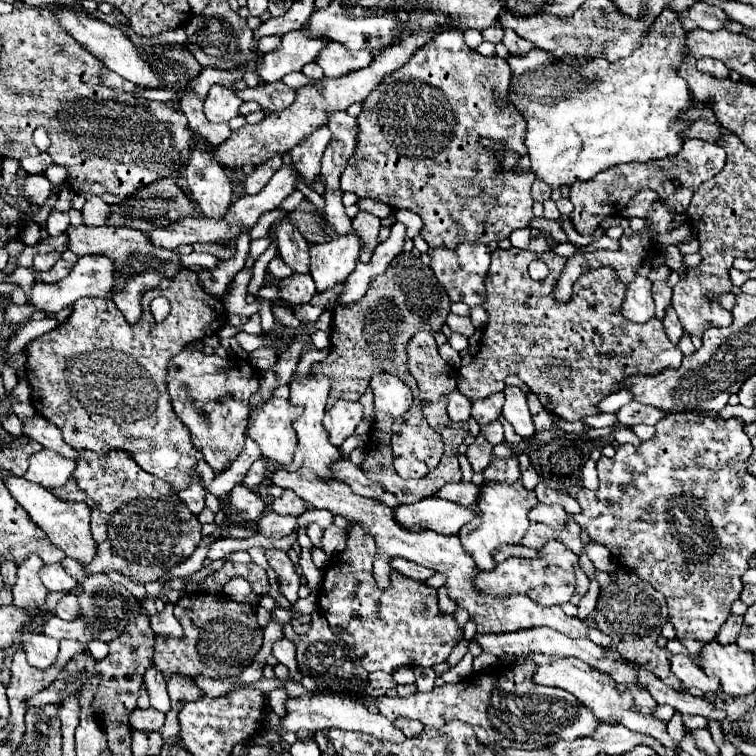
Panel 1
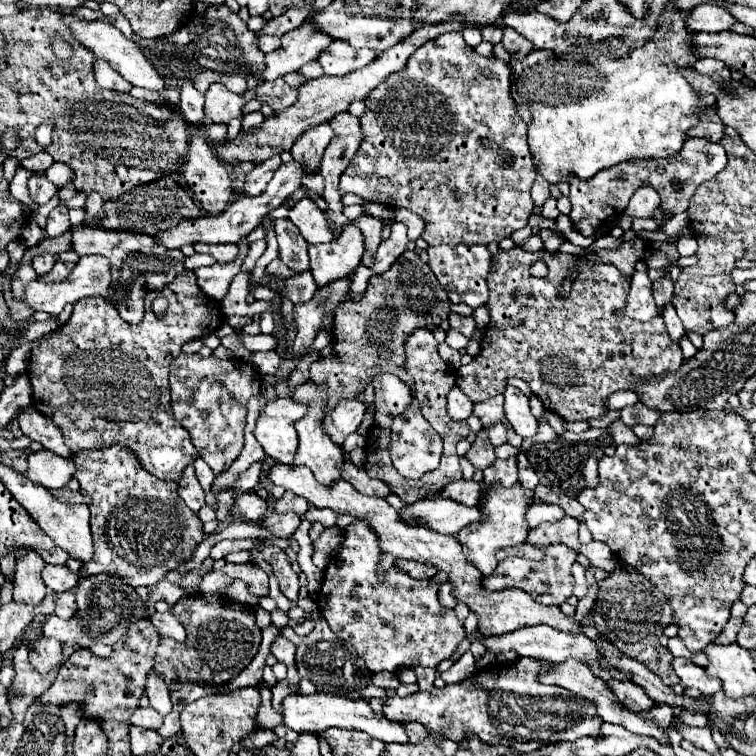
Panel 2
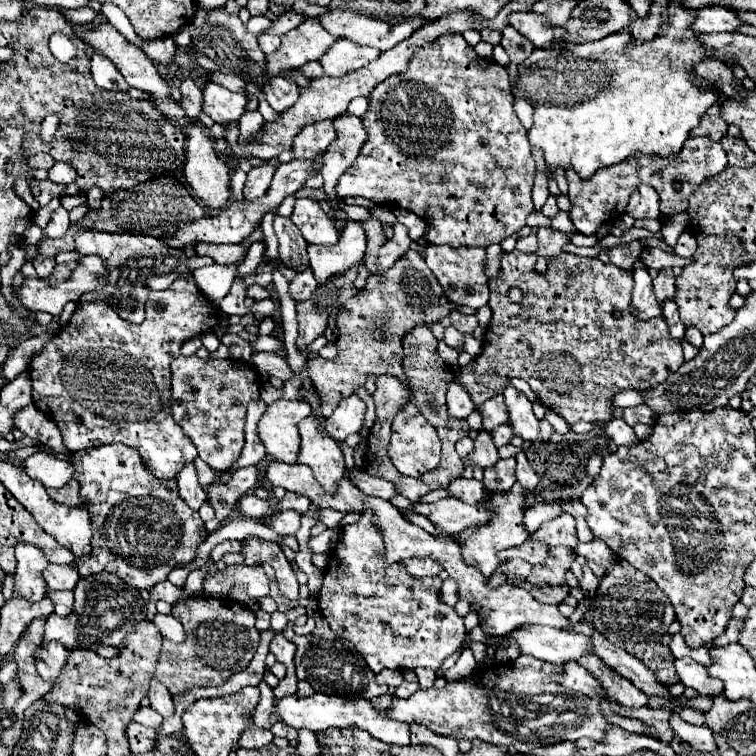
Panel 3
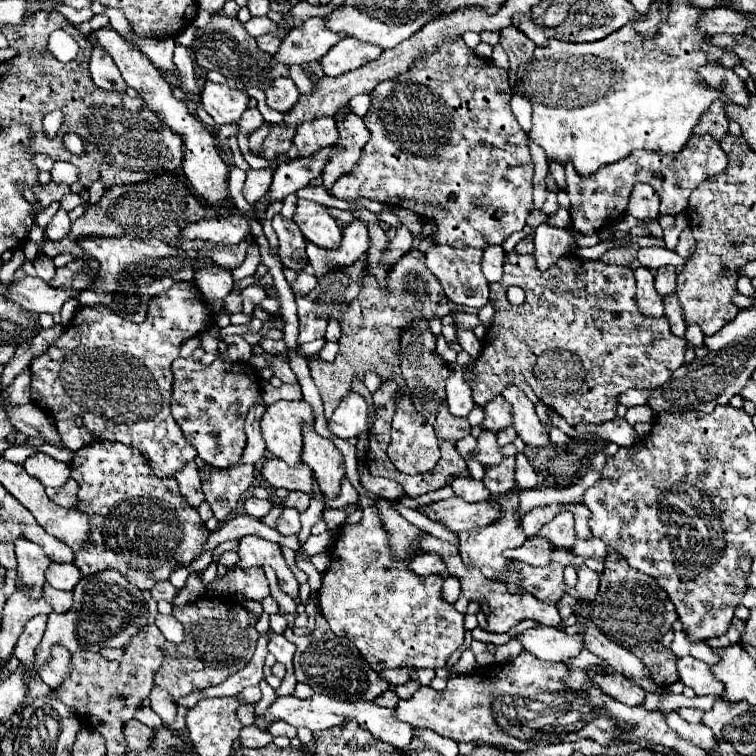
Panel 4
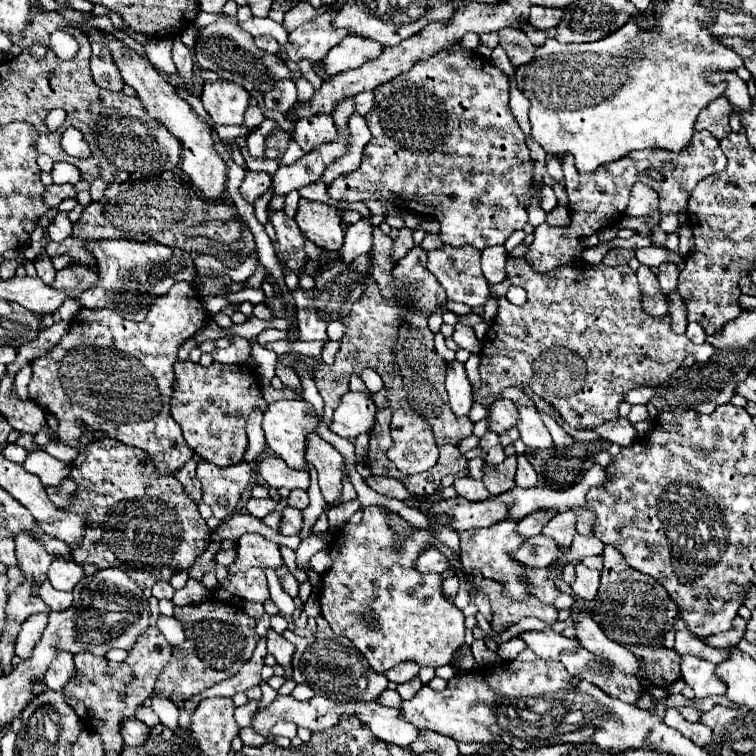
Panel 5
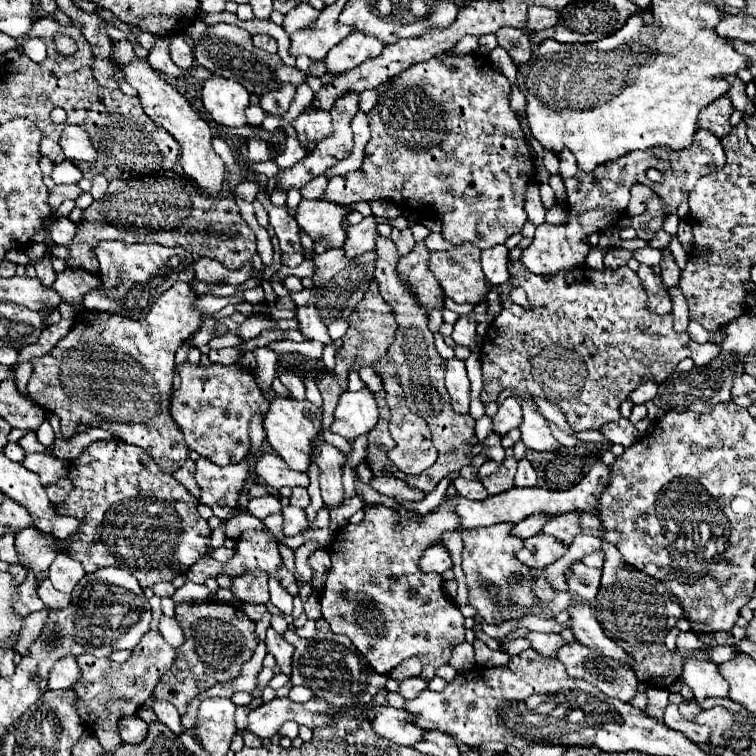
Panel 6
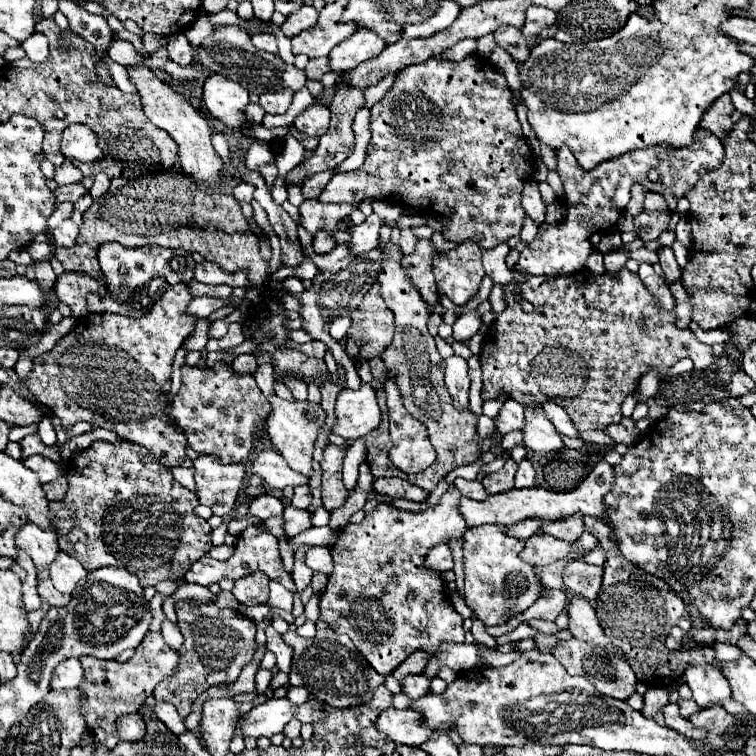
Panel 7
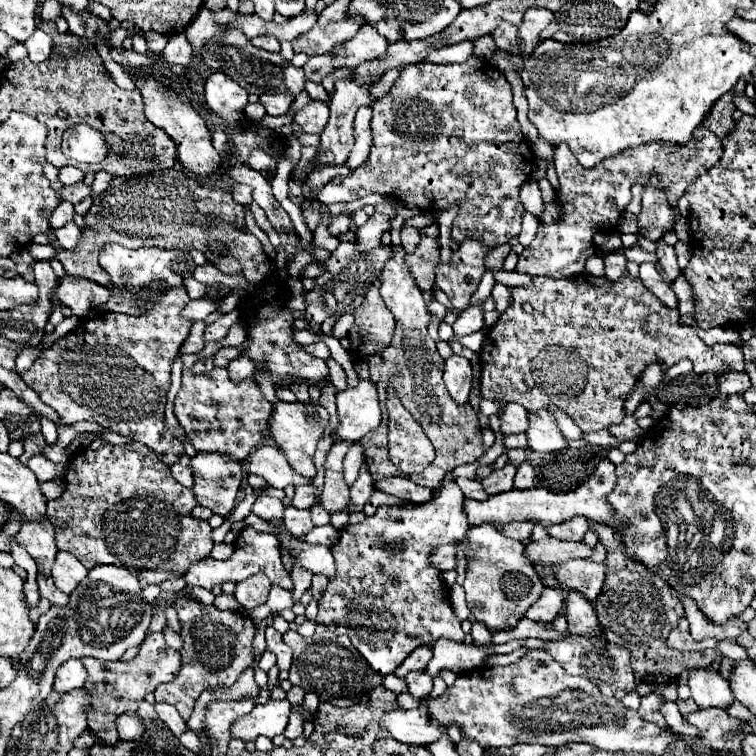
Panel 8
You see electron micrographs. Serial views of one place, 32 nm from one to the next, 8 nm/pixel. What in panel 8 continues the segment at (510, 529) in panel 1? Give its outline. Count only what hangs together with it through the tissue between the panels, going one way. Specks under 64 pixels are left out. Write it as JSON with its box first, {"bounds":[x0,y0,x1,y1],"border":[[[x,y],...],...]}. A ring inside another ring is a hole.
{"bounds":[464,526,546,630],"border":[[[472,526],[468,530],[468,538],[472,544],[472,562],[468,564],[464,590],[472,618],[484,622],[490,630],[516,628],[518,620],[522,620],[526,610],[540,598],[546,588],[544,582],[524,556],[522,542],[502,536],[496,526]]]}

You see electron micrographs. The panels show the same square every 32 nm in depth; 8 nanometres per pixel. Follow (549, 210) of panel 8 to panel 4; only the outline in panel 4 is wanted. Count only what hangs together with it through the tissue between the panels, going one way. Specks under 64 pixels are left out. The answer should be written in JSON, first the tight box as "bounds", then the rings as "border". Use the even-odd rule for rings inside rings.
{"bounds":[548,207,572,228],"border":[[[560,207],[554,215],[549,216],[548,224],[557,228],[572,228],[570,212]]]}

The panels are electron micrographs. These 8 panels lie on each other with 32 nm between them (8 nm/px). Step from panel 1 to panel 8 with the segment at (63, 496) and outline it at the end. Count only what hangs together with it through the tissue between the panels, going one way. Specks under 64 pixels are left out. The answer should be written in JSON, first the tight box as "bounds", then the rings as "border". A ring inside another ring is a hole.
{"bounds":[40,478,64,500],"border":[[[56,478],[56,480],[42,482],[42,484],[40,484],[40,490],[42,490],[42,494],[44,494],[48,500],[54,500],[54,498],[58,498],[58,496],[64,492],[64,480],[62,480],[62,478]]]}

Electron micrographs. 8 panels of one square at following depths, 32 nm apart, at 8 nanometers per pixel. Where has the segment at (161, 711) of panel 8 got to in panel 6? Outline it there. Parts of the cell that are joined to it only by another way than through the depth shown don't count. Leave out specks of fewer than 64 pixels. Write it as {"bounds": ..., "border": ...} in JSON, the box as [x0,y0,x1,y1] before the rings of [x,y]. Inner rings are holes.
{"bounds":[152,700,186,734],"border":[[[158,700],[158,702],[152,706],[152,710],[156,712],[158,720],[160,720],[162,724],[166,724],[174,734],[182,734],[182,732],[186,730],[186,728],[182,726],[182,722],[180,722],[178,710],[176,710],[172,704],[168,704],[168,702],[164,702],[164,700]]]}

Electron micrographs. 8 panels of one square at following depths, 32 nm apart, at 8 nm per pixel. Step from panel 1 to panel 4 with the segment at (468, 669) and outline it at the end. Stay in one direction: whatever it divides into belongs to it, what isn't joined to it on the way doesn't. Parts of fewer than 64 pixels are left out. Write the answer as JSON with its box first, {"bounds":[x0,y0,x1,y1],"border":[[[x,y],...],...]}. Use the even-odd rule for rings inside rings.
{"bounds":[450,648,474,676],"border":[[[470,648],[464,650],[464,654],[460,656],[460,660],[458,660],[450,670],[452,670],[452,676],[474,672],[474,654],[472,654],[472,650],[470,650]]]}

